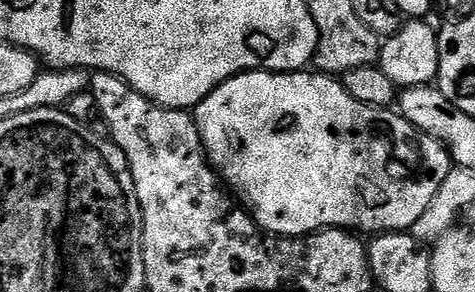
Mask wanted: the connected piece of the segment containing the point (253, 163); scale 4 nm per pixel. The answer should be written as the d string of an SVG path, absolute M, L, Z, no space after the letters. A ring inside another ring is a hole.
M252 70L238 74L235 78L222 82L199 106L193 107L194 123L198 125L202 144L206 147L210 159L210 165L214 167L219 179L229 187L233 197L253 218L259 231L276 234L283 238L301 238L316 234L323 228L337 228L351 232L362 232L358 230L406 232L417 227L418 221L422 219L424 212L432 204L440 184L444 184L444 180L451 172L452 159L449 150L432 136L419 132L413 124L393 109L360 104L342 86L341 81L321 72L310 73L275 74L268 70Z

